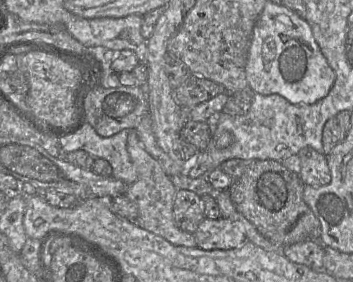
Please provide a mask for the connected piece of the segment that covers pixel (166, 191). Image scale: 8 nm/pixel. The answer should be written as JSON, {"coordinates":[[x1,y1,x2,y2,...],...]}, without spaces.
{"coordinates":[[131,129,127,137,127,150,136,167,138,179,131,185,128,185,124,195,137,204,139,215,141,216,141,227,155,235,161,236,173,245,197,247,194,235,181,230,174,221,173,204,177,192,176,187,165,173,159,161,145,150,135,129]]}

